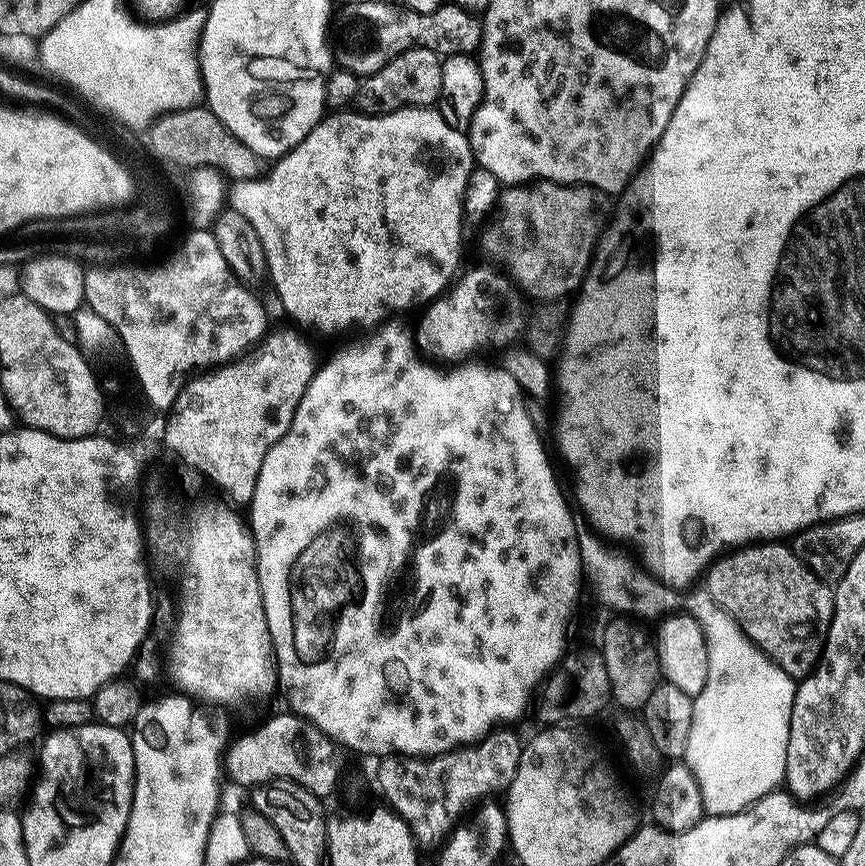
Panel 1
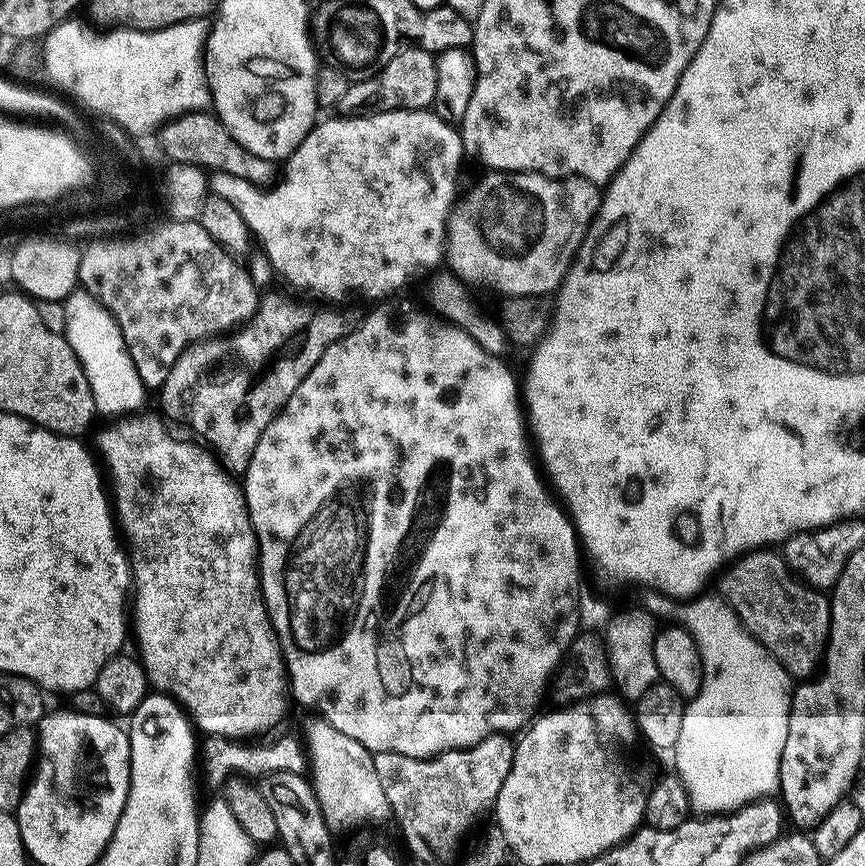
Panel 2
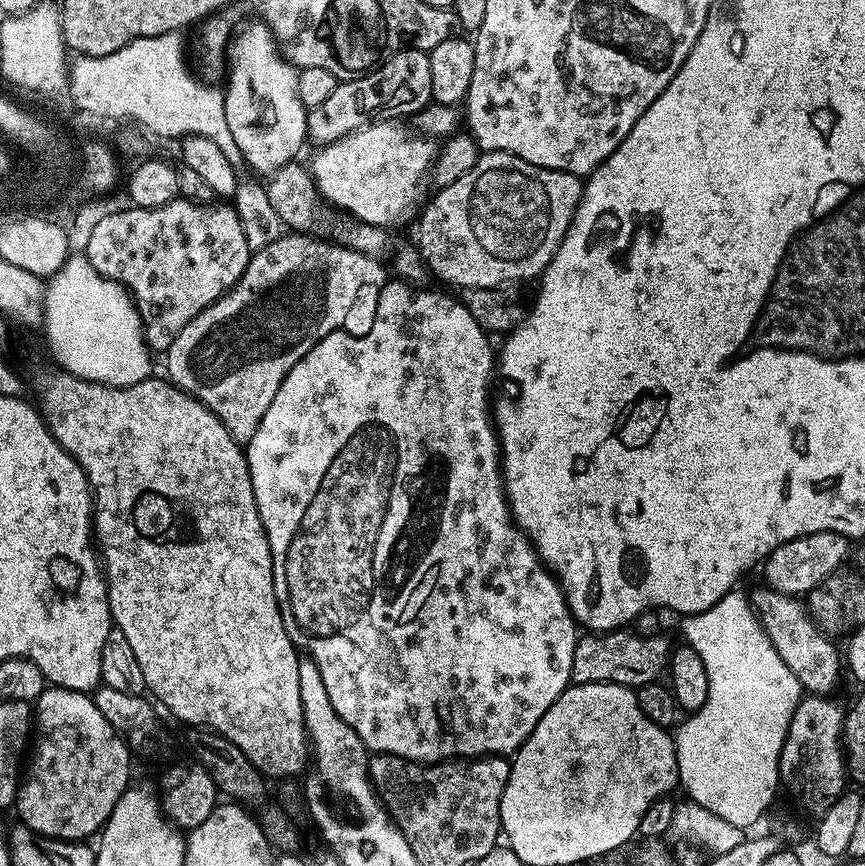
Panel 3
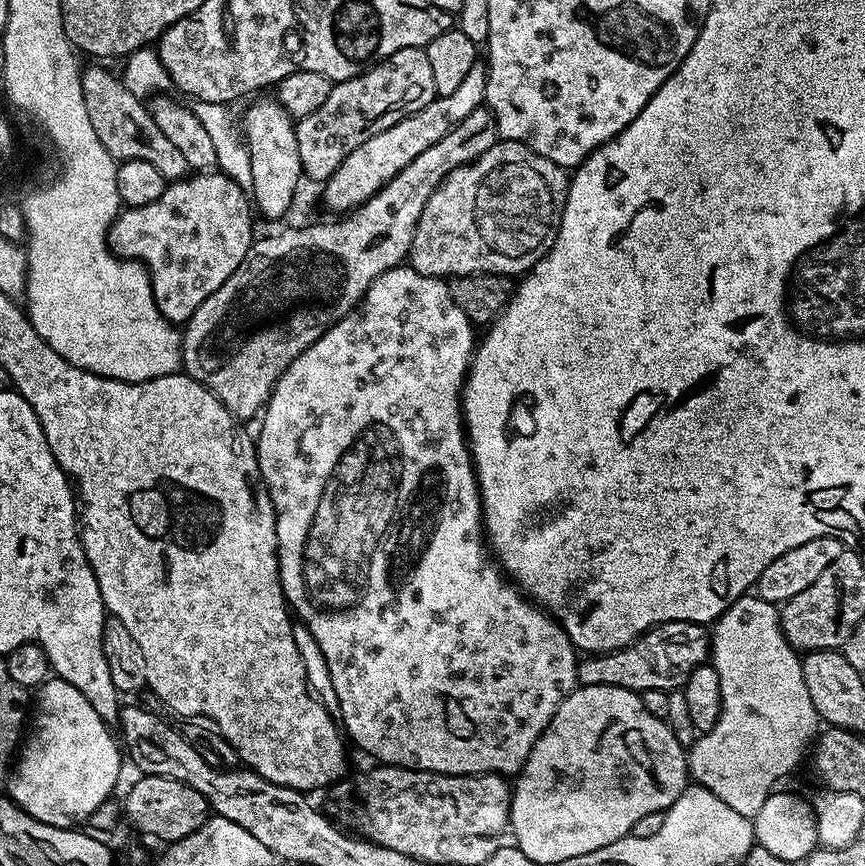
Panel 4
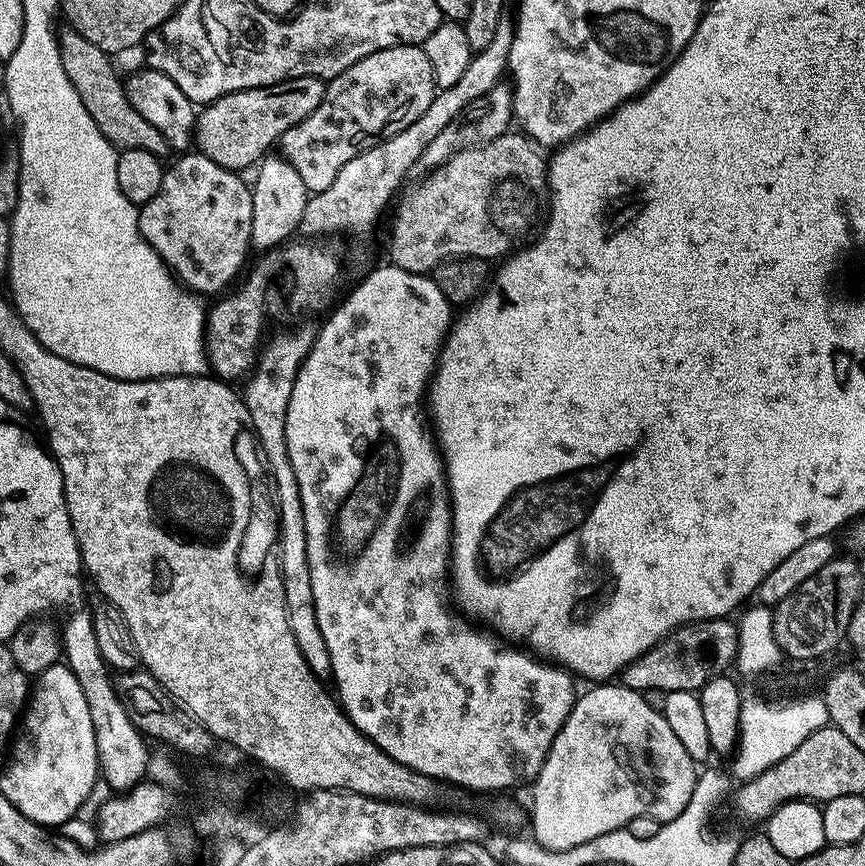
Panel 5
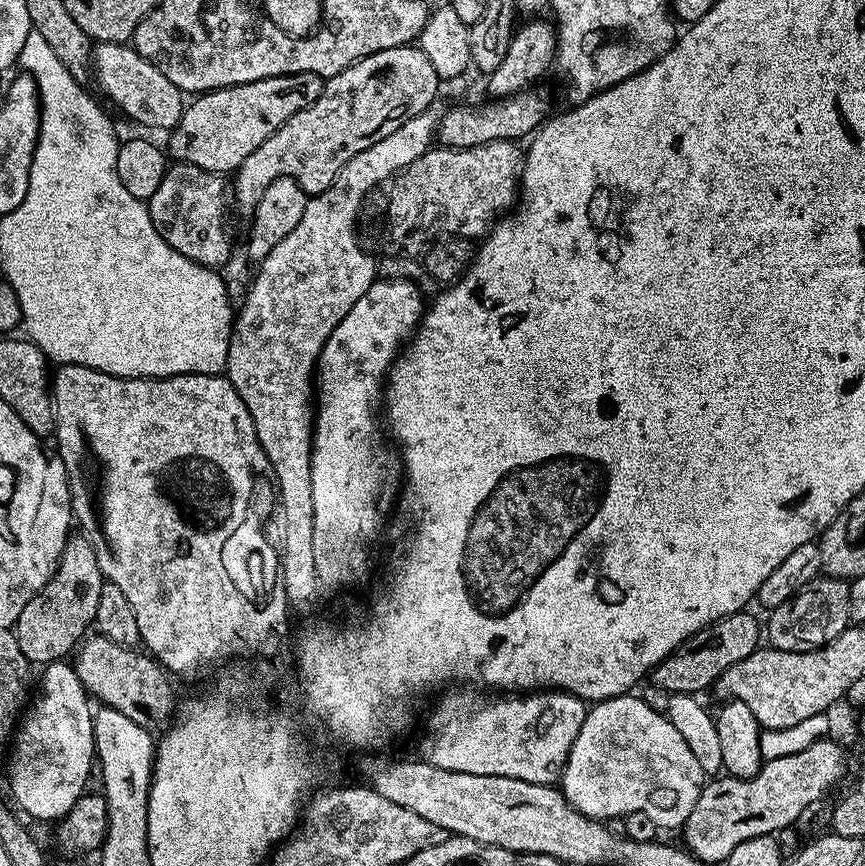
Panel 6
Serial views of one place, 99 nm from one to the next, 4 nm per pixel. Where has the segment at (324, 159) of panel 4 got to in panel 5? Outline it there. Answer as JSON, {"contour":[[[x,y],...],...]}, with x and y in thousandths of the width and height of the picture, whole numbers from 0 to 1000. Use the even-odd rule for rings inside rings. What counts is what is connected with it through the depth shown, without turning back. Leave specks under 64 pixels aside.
{"contour":[[[461,51],[437,58],[378,94],[368,127],[324,157],[323,179],[345,196],[357,223],[377,219],[405,182],[483,141],[492,132],[492,122],[502,118],[505,105],[502,81],[489,54]]]}

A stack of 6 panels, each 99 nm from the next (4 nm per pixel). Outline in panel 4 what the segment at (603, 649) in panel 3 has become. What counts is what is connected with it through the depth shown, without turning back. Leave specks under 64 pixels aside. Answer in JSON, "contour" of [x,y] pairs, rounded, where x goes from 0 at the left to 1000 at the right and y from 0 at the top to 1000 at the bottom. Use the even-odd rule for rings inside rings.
{"contour":[[[785,716],[750,725],[723,748],[676,756],[666,768],[666,783],[672,791],[714,792],[736,801],[757,794],[786,797],[798,778],[802,778],[807,769],[820,766],[820,762],[820,726],[813,721]]]}

